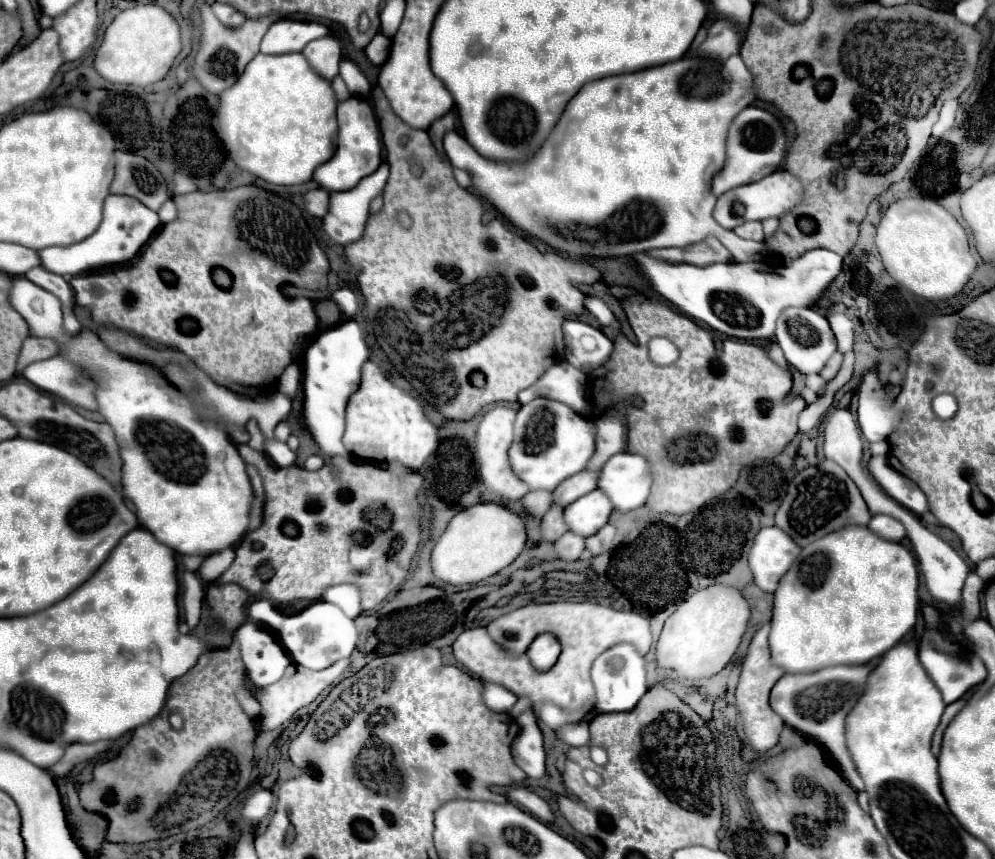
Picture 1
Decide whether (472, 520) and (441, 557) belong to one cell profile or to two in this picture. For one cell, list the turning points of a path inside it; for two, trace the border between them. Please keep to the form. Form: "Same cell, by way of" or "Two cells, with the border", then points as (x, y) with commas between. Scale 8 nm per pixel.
Same cell, by way of (459, 541)

